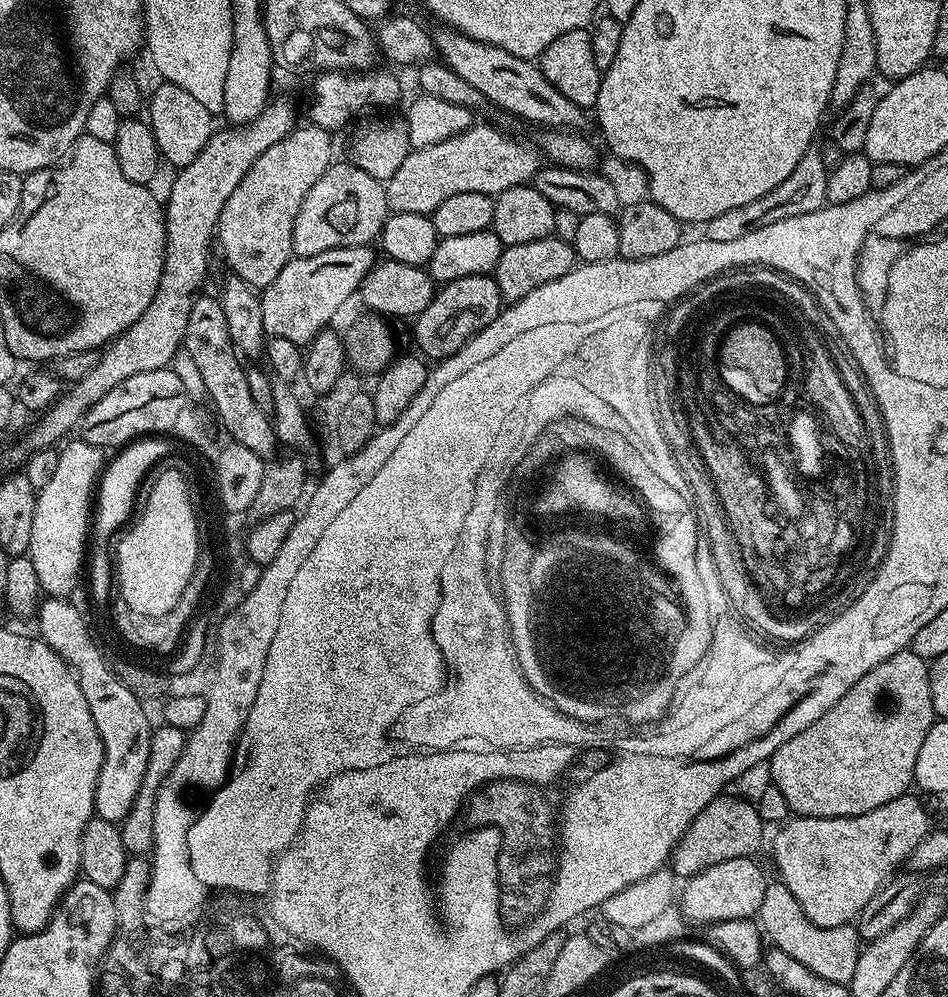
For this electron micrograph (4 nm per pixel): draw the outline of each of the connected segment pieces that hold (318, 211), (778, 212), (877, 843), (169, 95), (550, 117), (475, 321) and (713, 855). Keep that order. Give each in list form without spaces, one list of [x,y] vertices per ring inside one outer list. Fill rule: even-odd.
[[[334,162],[326,174],[322,174],[322,178],[310,186],[310,194],[306,194],[294,218],[293,253],[296,256],[313,256],[335,248],[371,245],[379,237],[389,215],[388,199],[382,181],[372,178],[352,163]]]
[[[809,150],[802,154],[802,162],[794,166],[794,174],[786,178],[770,194],[762,194],[762,198],[754,198],[754,202],[746,202],[746,206],[734,206],[734,210],[726,210],[718,214],[718,218],[710,218],[703,225],[702,236],[705,240],[714,242],[734,242],[750,230],[762,230],[762,226],[770,226],[770,222],[782,222],[782,218],[794,218],[798,214],[810,214],[823,208],[826,203],[826,186],[828,185],[829,170],[822,162],[819,150]]]
[[[905,794],[894,798],[894,802],[886,802],[886,806],[878,806],[878,810],[870,810],[866,814],[858,814],[857,816],[839,816],[838,818],[822,818],[821,816],[796,816],[789,819],[787,823],[779,829],[780,833],[772,840],[772,860],[776,863],[776,872],[779,883],[786,886],[786,890],[790,890],[790,894],[794,894],[794,898],[798,898],[798,906],[802,906],[802,914],[806,914],[806,918],[810,918],[810,922],[814,922],[814,926],[842,926],[843,924],[851,924],[859,917],[860,911],[866,906],[866,902],[870,902],[870,898],[874,898],[874,894],[878,894],[881,888],[893,879],[895,870],[899,864],[903,865],[911,856],[914,846],[918,846],[918,842],[922,842],[922,838],[926,838],[930,831],[930,814],[922,806],[919,795]]]
[[[168,81],[160,84],[149,100],[147,97],[146,122],[152,127],[163,163],[165,165],[173,164],[173,169],[179,170],[189,166],[190,162],[193,162],[194,158],[202,153],[203,147],[206,146],[214,131],[214,125],[212,125],[214,114],[210,110],[206,110],[206,106],[202,106],[202,102],[197,102],[180,86],[174,86]]]
[[[455,30],[440,31],[444,32],[435,33],[434,36],[434,48],[439,59],[447,64],[450,70],[454,70],[454,74],[458,74],[458,78],[470,82],[470,86],[474,86],[474,90],[478,90],[478,94],[482,94],[489,105],[492,103],[509,112],[510,115],[525,120],[528,124],[541,124],[541,129],[544,130],[584,130],[584,127],[587,126],[588,120],[584,117],[587,116],[585,109],[570,102],[570,98],[566,98],[566,94],[558,94],[558,90],[554,90],[554,86],[550,86],[550,82],[546,82],[540,68],[533,61],[523,60],[498,46],[478,42]]]
[[[495,275],[458,278],[445,284],[435,293],[426,310],[415,317],[416,344],[421,348],[419,351],[429,361],[445,360],[447,356],[453,356],[455,352],[462,350],[462,346],[466,346],[466,342],[474,339],[486,326],[490,326],[490,322],[498,318],[501,310],[502,301]]]
[[[721,794],[714,797],[710,806],[690,822],[682,838],[674,846],[670,857],[670,871],[677,878],[696,876],[718,862],[730,862],[730,858],[755,857],[764,840],[766,822],[758,814],[755,803],[744,800],[739,794]]]

